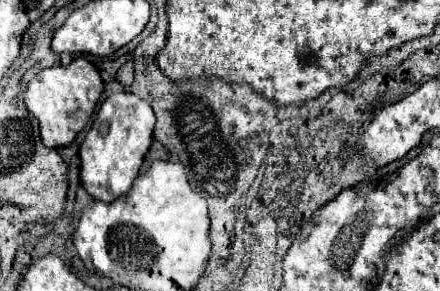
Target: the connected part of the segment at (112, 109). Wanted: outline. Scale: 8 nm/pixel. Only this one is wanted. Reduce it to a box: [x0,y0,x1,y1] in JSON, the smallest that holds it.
[79,92,153,202]

